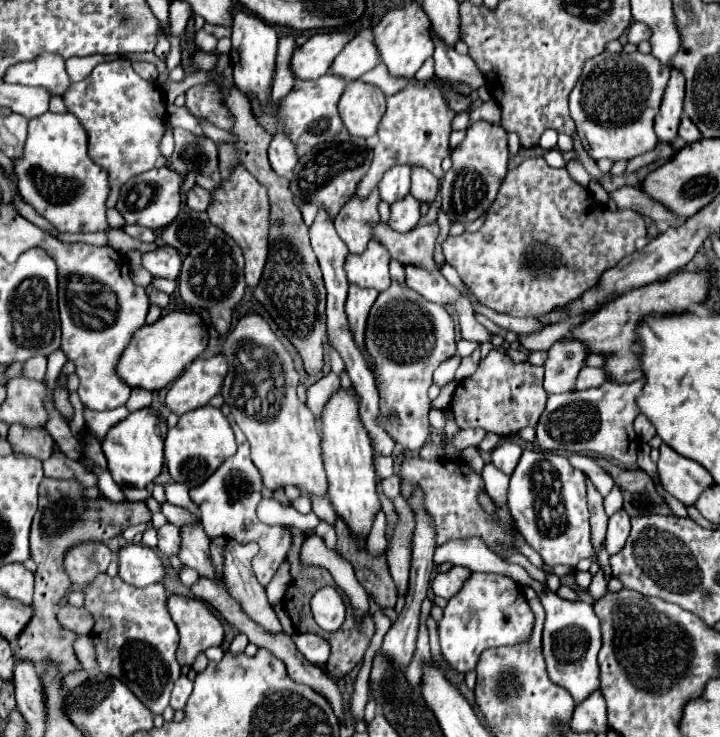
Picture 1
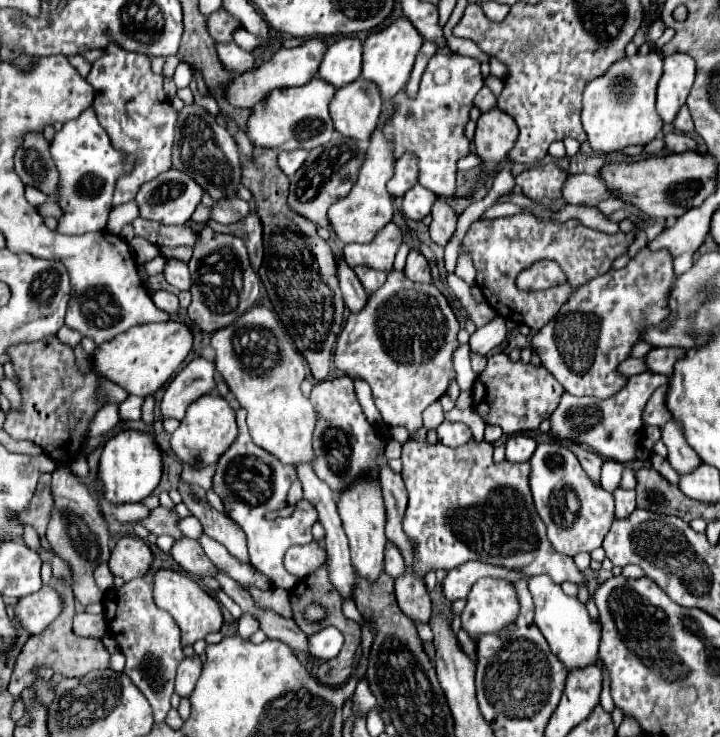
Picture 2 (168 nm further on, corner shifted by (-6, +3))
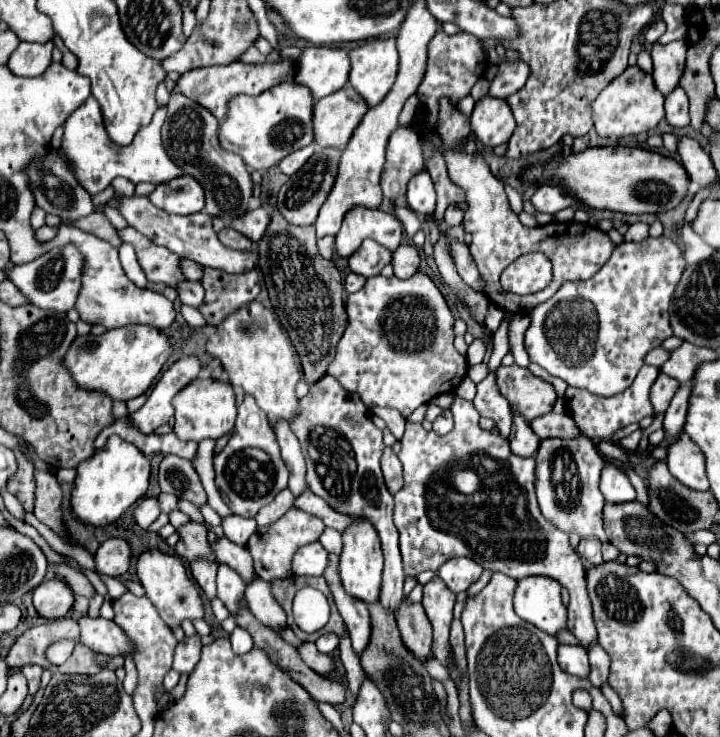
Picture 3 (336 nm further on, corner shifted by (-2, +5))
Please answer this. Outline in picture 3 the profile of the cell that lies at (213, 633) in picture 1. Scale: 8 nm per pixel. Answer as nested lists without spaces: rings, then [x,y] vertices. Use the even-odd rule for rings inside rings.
[[[148,550],[138,558],[136,574],[140,578],[140,584],[146,590],[146,596],[150,598],[150,602],[160,612],[160,618],[170,628],[178,628],[184,620],[192,622],[192,620],[204,618],[204,606],[202,606],[202,598],[198,594],[198,588],[190,580],[190,576],[186,574],[184,564],[180,560],[176,560],[174,556],[166,556],[158,550]]]

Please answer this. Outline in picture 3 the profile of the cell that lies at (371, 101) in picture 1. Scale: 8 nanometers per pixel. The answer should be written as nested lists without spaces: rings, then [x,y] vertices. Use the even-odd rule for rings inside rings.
[[[352,86],[324,96],[314,104],[314,136],[320,146],[346,148],[356,126],[368,112],[366,100],[362,100]]]

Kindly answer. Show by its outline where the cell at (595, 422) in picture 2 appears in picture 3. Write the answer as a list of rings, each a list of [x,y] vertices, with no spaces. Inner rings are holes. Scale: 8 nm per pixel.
[[[642,366],[634,384],[626,390],[626,392],[620,392],[616,396],[610,396],[610,398],[602,398],[602,396],[594,396],[586,390],[578,390],[574,386],[568,386],[564,398],[566,398],[566,410],[568,414],[574,418],[574,422],[578,424],[580,432],[584,436],[588,436],[590,440],[598,442],[598,440],[612,440],[612,436],[622,430],[624,426],[632,424],[632,422],[640,422],[642,418],[646,416],[652,416],[654,410],[650,406],[650,400],[648,400],[648,394],[650,394],[650,386],[654,384],[654,380],[658,378],[660,370],[656,366]]]

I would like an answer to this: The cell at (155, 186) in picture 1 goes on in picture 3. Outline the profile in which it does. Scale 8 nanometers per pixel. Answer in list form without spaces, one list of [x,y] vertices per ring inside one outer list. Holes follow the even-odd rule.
[[[178,176],[174,180],[158,184],[148,198],[154,206],[170,214],[194,214],[204,208],[204,190],[192,176]]]

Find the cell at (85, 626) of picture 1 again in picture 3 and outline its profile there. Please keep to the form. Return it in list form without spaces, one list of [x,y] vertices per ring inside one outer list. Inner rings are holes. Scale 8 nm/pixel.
[[[84,614],[78,618],[80,642],[100,654],[132,654],[132,644],[126,634],[106,618],[90,618]]]

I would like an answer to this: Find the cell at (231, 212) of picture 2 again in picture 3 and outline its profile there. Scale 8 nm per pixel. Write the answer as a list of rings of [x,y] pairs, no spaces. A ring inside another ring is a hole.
[[[258,208],[258,210],[250,210],[250,212],[244,212],[242,216],[234,218],[232,220],[232,228],[242,232],[244,236],[248,236],[252,242],[258,242],[266,230],[270,222],[270,214],[266,208]]]

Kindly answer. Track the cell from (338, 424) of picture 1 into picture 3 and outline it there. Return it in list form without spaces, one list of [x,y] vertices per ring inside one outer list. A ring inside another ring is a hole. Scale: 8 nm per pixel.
[[[352,518],[352,524],[342,532],[342,542],[344,548],[340,554],[340,578],[344,590],[350,596],[360,598],[364,602],[376,602],[380,594],[380,578],[382,578],[382,562],[384,562],[376,528],[366,520]]]

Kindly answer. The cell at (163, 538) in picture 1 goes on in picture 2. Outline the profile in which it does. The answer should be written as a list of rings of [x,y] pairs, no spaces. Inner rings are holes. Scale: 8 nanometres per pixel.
[[[190,538],[176,540],[176,544],[172,546],[172,556],[188,574],[210,576],[210,578],[218,574],[218,568],[210,562],[210,558],[204,554],[202,546],[196,540]]]

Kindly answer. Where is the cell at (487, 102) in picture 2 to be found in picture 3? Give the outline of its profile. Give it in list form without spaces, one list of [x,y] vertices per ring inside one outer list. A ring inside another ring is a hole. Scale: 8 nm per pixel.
[[[504,60],[498,66],[498,74],[494,76],[488,94],[496,98],[506,98],[514,92],[518,92],[526,80],[528,80],[528,66],[522,60]]]

